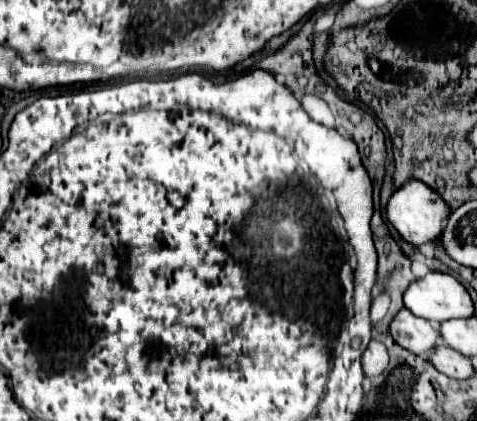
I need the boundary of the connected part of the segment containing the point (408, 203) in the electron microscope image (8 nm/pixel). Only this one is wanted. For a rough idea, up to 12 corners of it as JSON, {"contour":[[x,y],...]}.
{"contour":[[404,182],[386,218],[414,246],[438,240],[450,210],[424,182]]}

